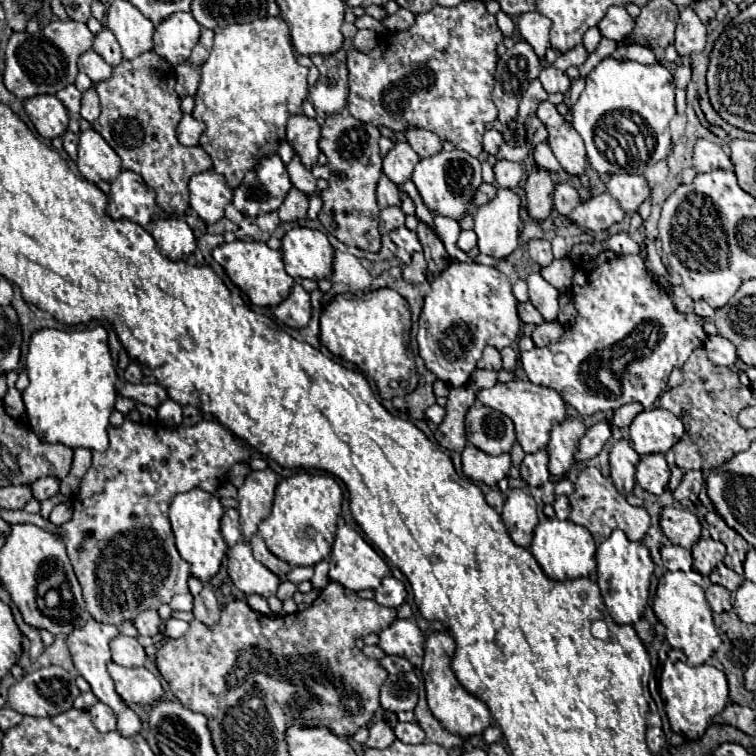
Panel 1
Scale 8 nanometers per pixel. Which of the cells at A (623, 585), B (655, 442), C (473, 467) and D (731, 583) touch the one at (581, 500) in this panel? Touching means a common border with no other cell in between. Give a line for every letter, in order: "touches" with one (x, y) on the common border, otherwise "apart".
A: touches (624, 534)
B: apart
C: apart
D: apart

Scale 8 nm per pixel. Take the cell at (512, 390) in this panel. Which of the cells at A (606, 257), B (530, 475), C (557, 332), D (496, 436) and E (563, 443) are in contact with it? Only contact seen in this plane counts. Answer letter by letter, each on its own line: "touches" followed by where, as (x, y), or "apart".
A: touches (547, 386)
B: touches (534, 452)
C: apart
D: touches (502, 414)
E: touches (550, 431)

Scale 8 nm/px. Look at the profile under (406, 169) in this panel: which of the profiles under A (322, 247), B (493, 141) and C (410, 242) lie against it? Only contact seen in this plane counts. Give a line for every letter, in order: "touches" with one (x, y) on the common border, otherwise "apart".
A: apart
B: apart
C: apart

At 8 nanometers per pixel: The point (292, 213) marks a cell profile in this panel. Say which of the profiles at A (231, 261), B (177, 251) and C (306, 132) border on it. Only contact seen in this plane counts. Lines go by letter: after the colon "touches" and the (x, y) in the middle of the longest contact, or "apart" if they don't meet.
A: apart
B: apart
C: apart

